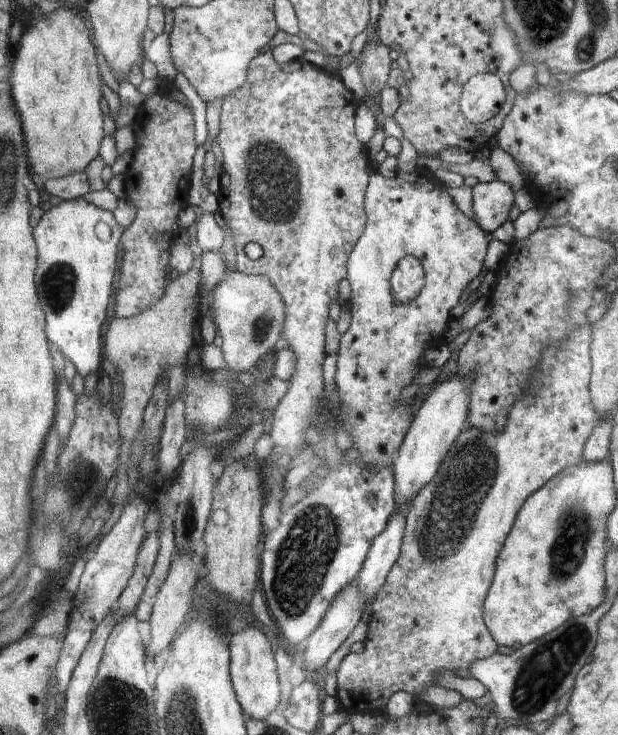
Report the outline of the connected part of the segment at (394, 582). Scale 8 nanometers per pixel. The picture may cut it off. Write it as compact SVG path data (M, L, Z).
M578 327L577 331L572 331L569 334L568 339L562 339L560 343L554 343L548 350L544 350L544 360L542 360L540 371L537 372L536 384L534 384L534 387L530 387L529 391L526 391L525 395L521 396L521 400L514 404L506 427L502 427L501 431L492 432L476 428L467 423L459 438L454 442L454 452L450 452L450 456L446 456L446 464L442 464L442 472L438 472L438 480L430 480L430 488L426 488L426 492L422 492L422 496L418 496L418 500L414 500L414 504L409 504L401 542L401 553L394 566L387 572L386 580L384 584L381 584L380 590L374 598L372 604L373 612L367 622L369 626L368 632L362 642L365 649L361 653L351 652L347 654L343 661L340 662L336 672L337 693L335 698L338 705L347 710L349 716L353 713L384 713L390 696L396 691L405 690L415 697L419 697L427 687L435 684L436 673L440 676L444 671L454 672L458 668L469 670L474 662L496 654L498 646L496 646L494 638L492 638L488 627L485 625L483 612L485 598L492 584L497 565L496 561L499 552L502 550L503 542L506 540L514 524L517 512L524 504L524 501L550 479L556 478L560 472L570 467L576 467L577 464L583 461L585 444L592 436L593 428L599 419L589 389L593 372L591 348L592 332L589 331L588 327Z

